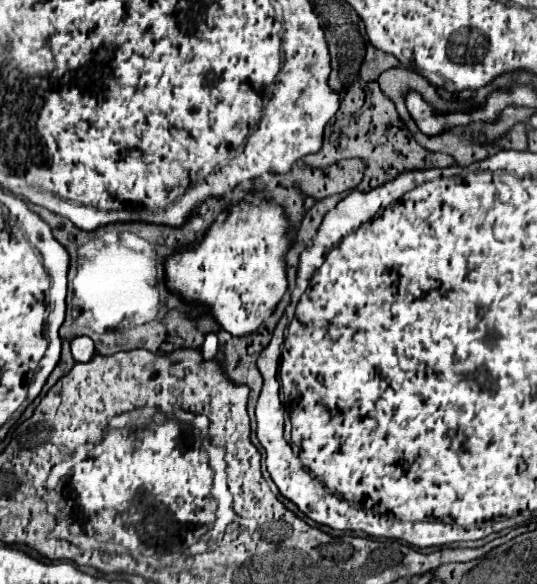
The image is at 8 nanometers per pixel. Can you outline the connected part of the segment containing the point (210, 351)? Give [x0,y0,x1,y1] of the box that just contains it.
[202,332,218,360]

